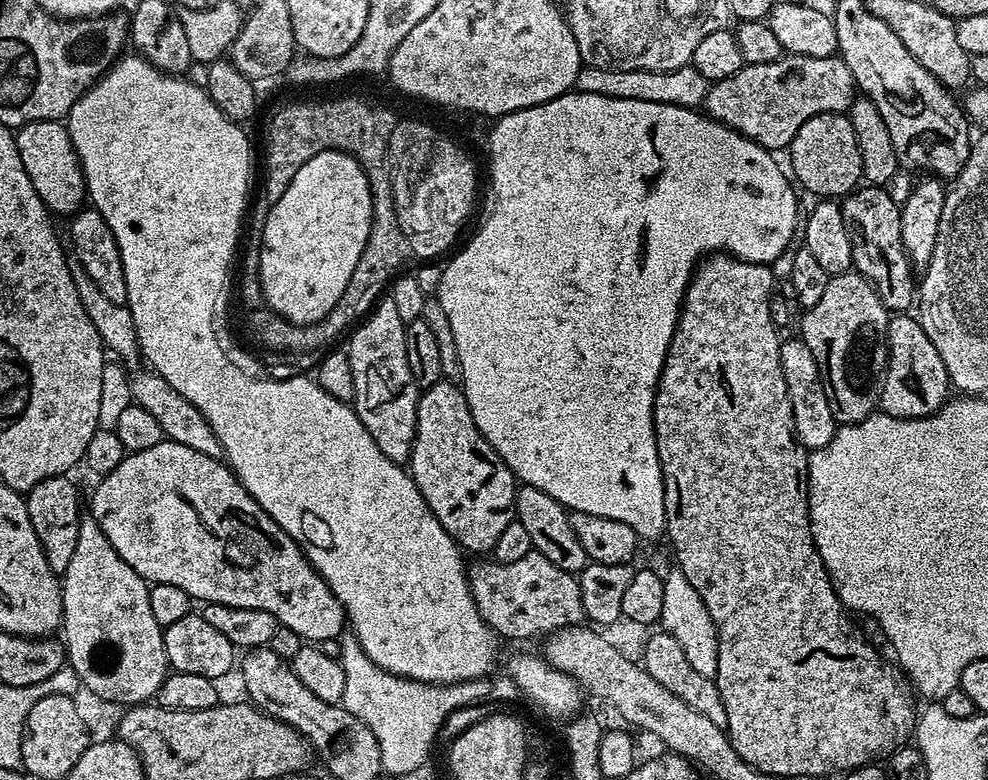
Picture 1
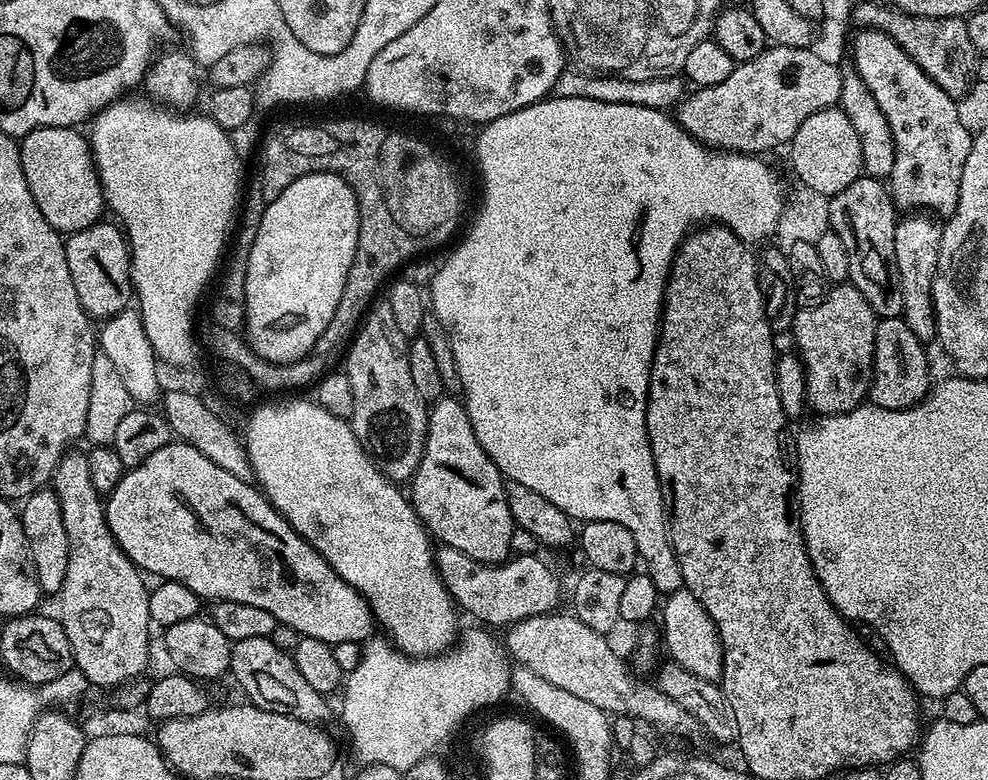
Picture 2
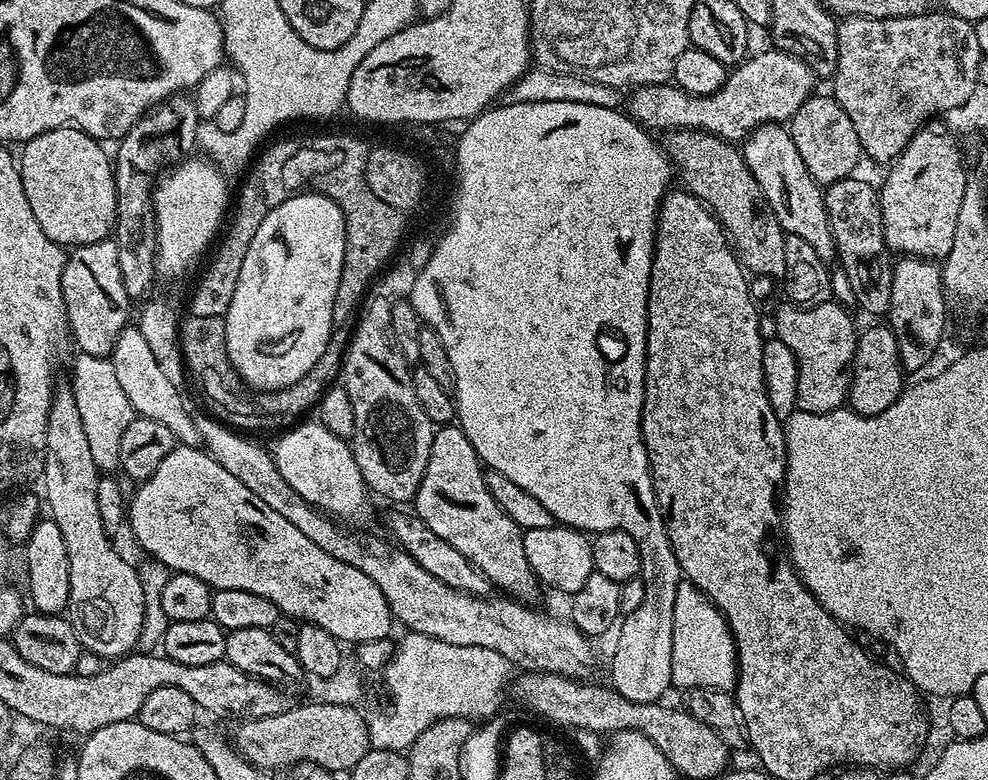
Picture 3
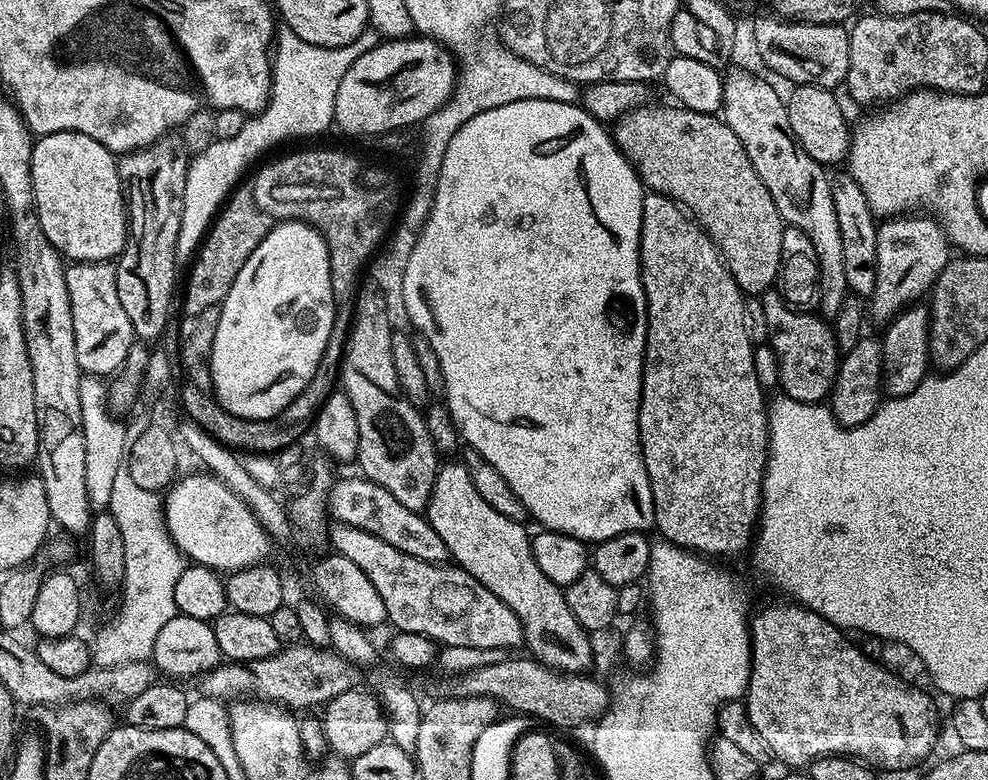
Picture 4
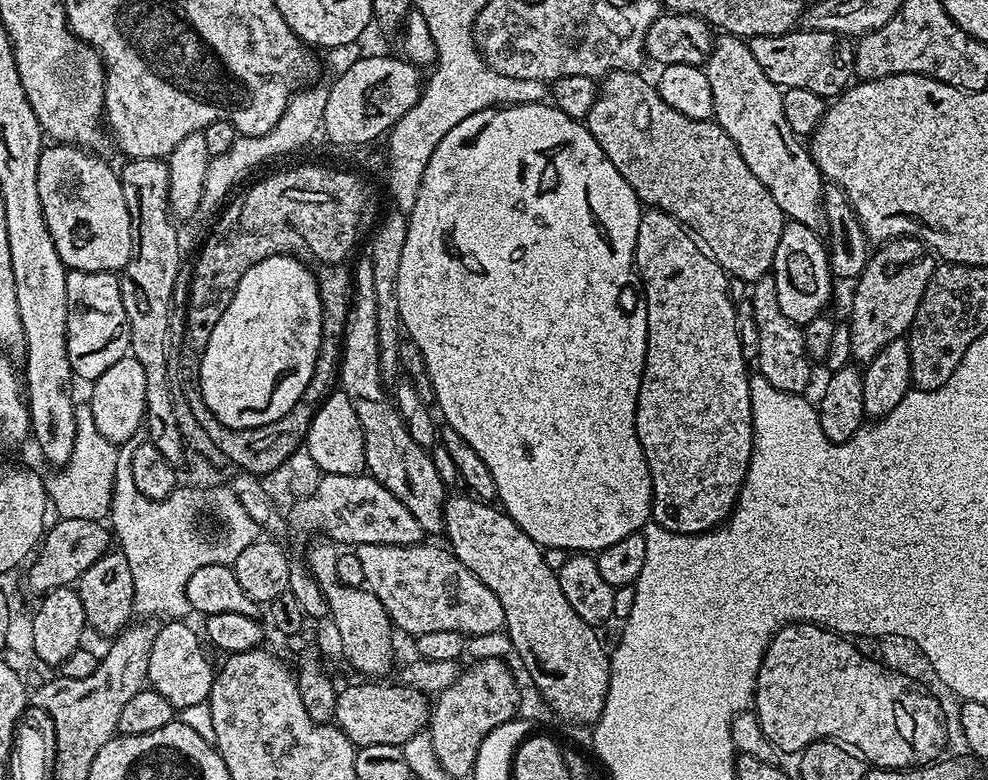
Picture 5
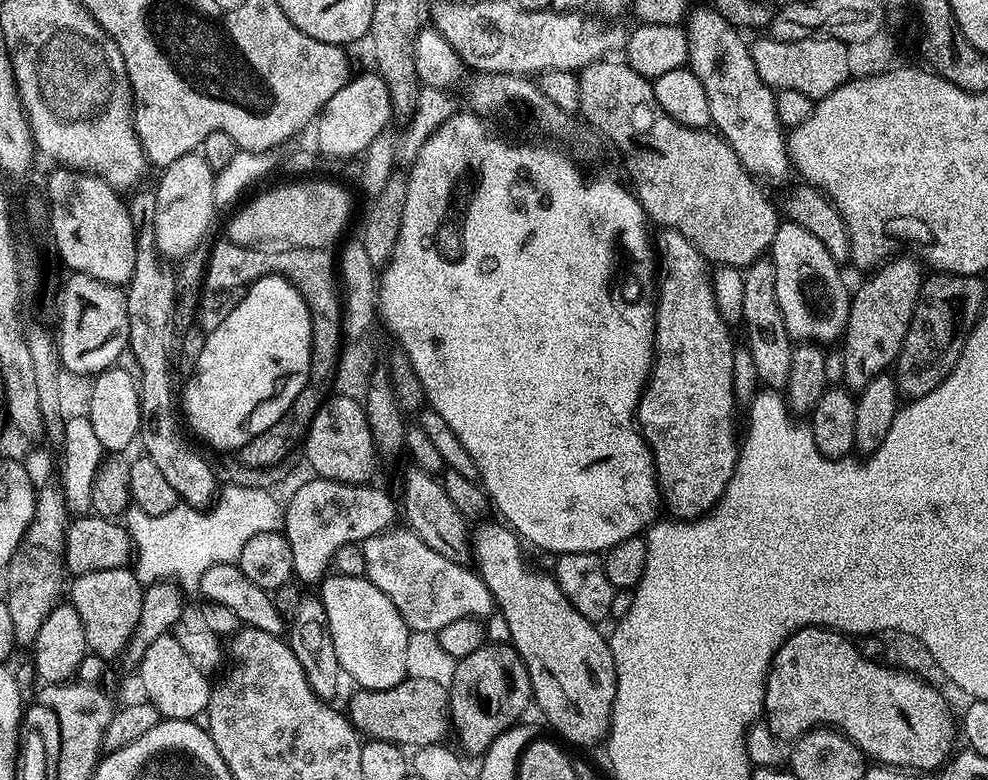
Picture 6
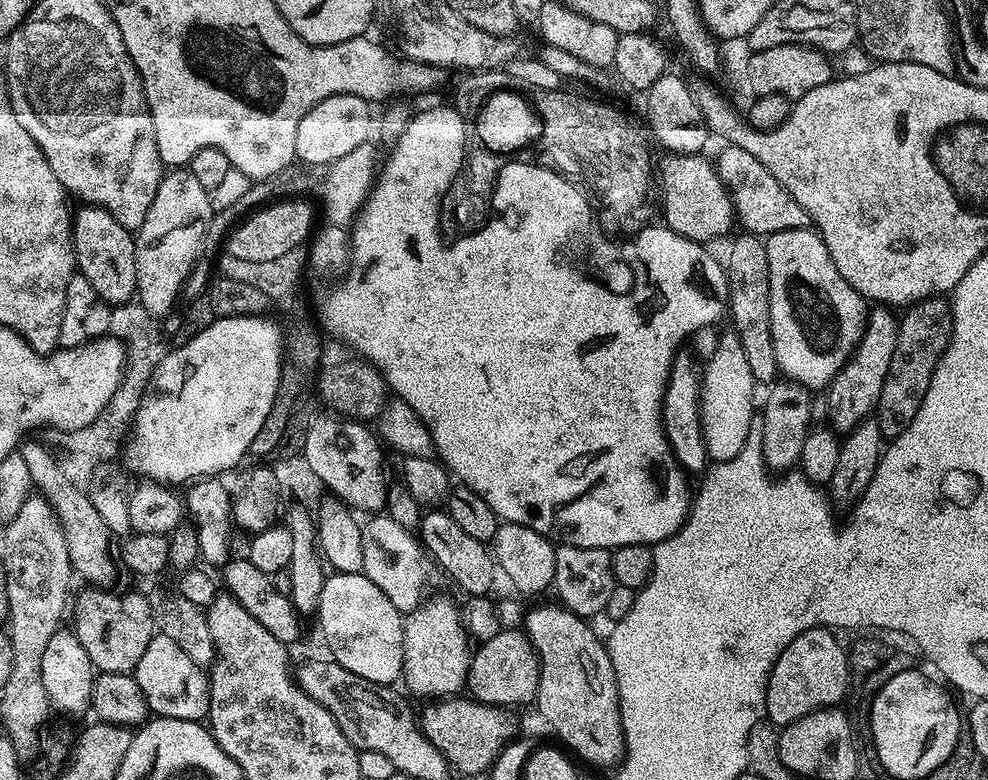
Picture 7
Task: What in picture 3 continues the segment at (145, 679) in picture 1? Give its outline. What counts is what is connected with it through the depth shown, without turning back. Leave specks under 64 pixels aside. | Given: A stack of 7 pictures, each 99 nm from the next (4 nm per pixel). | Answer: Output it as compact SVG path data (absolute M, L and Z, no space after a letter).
M57 387L52 394L52 405L46 424L46 462L44 463L44 496L46 512L66 541L66 558L70 562L70 598L66 609L67 619L71 620L80 639L81 649L92 652L101 658L119 658L127 656L140 644L140 631L143 628L144 598L143 582L137 565L127 564L120 557L113 541L102 526L102 514L98 514L98 482L100 476L90 454L83 429L81 415L75 404L75 394L71 387Z

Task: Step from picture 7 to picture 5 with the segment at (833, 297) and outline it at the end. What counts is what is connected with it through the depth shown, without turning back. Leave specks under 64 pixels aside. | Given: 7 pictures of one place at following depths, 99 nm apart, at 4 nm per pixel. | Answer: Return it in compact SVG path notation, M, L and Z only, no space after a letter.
M788 220L772 263L771 275L775 276L778 286L778 306L782 306L786 318L801 326L825 315L827 308L824 307L832 296L834 285L832 270L828 267L829 251L825 241L816 236L819 236L817 229L802 226L797 220Z

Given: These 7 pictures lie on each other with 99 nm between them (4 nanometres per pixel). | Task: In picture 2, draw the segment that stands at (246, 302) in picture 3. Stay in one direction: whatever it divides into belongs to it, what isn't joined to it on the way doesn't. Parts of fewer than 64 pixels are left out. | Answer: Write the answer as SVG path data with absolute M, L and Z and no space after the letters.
M307 172L298 177L273 201L264 204L264 213L261 216L261 225L258 227L257 238L249 250L249 264L246 266L246 314L244 315L244 328L246 329L246 344L251 351L260 357L261 361L272 366L287 366L305 359L319 345L323 332L334 317L338 302L342 298L342 286L346 286L346 274L350 274L350 266L354 262L354 250L358 246L358 226L360 225L360 207L356 201L354 190L346 180L336 172Z

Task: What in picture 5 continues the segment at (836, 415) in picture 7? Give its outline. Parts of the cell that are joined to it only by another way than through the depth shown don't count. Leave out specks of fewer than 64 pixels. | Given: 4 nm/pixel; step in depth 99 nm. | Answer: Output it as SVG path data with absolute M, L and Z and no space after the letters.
M901 236L881 243L871 253L868 265L855 281L852 292L852 320L847 321L850 330L852 360L867 366L880 350L890 342L901 339L912 327L918 314L918 302L930 282L937 266L933 253L924 247L921 240Z

